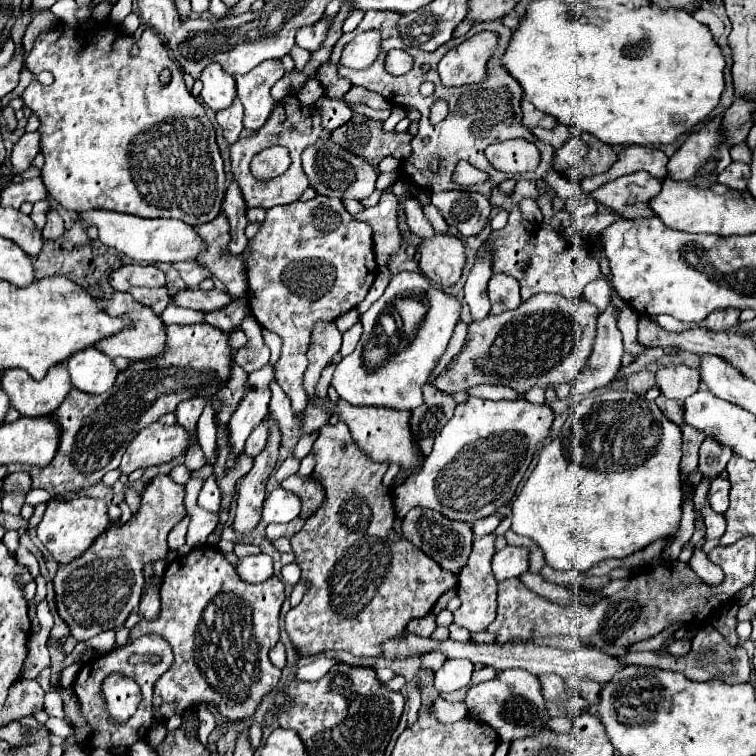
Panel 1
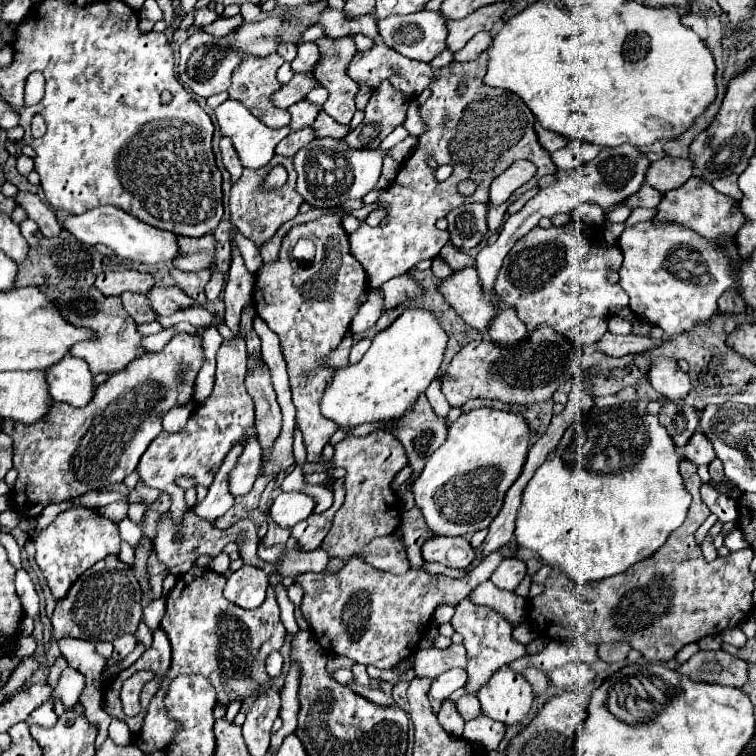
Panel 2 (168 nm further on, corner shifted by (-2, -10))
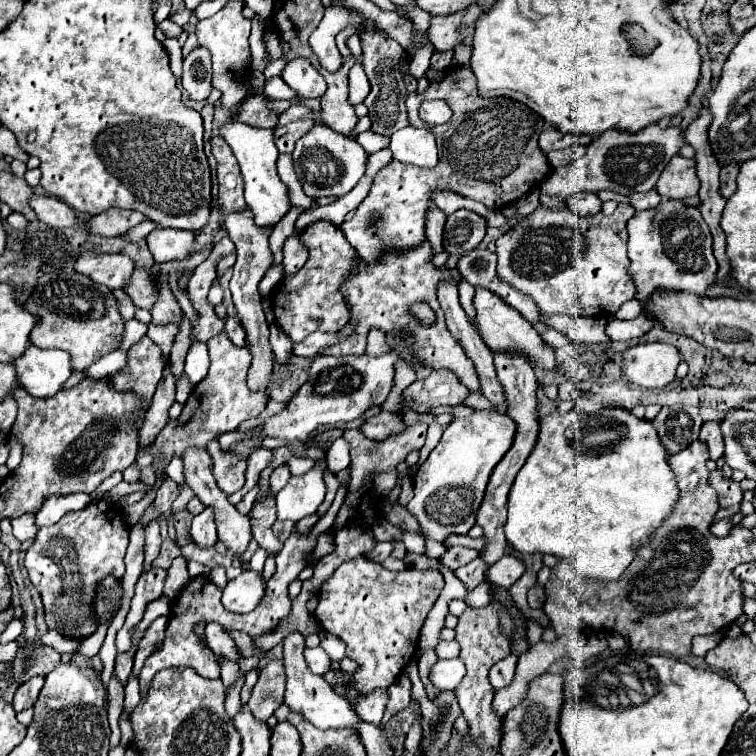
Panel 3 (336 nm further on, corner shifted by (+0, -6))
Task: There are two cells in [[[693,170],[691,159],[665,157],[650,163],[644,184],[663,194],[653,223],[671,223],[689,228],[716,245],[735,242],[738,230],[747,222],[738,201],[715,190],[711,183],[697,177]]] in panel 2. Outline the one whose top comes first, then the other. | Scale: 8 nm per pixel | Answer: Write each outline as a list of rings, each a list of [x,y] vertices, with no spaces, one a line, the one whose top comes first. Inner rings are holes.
[[[665,157],[651,162],[645,174],[645,183],[664,195],[669,190],[680,188],[693,176],[691,159]]]
[[[695,174],[680,188],[665,192],[661,202],[657,204],[657,210],[653,223],[671,223],[689,228],[716,245],[735,242],[738,230],[747,222],[738,201],[721,194],[711,183]]]

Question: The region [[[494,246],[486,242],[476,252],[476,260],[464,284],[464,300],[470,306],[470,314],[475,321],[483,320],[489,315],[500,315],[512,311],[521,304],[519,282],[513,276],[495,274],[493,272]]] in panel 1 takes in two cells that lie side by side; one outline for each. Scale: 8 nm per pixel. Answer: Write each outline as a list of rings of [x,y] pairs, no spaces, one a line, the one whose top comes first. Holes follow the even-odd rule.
[[[486,242],[476,252],[476,260],[464,284],[464,300],[470,306],[470,314],[475,321],[489,316],[491,308],[488,296],[488,282],[493,272],[494,246]]]
[[[494,274],[488,282],[487,292],[491,304],[489,315],[500,315],[520,307],[519,282],[513,276]]]

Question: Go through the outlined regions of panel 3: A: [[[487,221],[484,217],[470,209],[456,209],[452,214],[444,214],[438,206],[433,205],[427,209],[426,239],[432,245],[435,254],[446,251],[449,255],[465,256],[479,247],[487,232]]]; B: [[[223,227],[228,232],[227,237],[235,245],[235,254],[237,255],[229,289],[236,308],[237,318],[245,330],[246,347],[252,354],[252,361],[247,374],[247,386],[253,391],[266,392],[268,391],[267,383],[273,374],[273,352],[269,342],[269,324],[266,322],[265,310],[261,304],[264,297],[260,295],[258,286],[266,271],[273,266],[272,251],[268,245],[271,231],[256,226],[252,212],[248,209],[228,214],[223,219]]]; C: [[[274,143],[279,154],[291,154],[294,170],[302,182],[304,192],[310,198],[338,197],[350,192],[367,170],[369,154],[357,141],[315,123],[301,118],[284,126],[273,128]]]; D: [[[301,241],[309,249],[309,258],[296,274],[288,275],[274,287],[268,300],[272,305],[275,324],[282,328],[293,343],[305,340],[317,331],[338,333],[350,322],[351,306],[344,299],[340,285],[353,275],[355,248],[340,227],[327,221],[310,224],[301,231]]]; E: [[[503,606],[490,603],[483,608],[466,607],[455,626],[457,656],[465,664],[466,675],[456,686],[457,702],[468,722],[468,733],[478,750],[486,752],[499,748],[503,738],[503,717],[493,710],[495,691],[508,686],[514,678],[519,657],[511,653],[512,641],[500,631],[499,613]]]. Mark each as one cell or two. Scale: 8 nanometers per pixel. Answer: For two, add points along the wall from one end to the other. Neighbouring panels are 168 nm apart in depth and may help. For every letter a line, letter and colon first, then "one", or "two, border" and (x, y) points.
A: two, border (447, 215), (442, 233), (442, 247), (444, 250)
B: one
C: two, border (315, 123), (295, 143), (291, 153)
D: one
E: two, border (511, 653), (497, 660), (489, 668), (488, 681), (494, 691)

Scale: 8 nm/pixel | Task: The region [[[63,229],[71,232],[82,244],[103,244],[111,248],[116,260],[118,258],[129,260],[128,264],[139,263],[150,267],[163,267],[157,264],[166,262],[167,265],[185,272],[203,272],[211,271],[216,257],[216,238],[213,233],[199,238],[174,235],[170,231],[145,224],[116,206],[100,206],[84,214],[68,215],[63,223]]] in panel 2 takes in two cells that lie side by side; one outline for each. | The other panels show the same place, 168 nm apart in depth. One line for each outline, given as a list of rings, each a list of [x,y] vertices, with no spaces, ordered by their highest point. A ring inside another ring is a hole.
[[[100,206],[84,214],[68,215],[63,223],[63,229],[68,230],[82,244],[95,245],[103,244],[111,248],[116,260],[129,260],[127,263],[139,263],[150,267],[163,267],[157,264],[170,265],[179,256],[178,235],[167,230],[160,230],[145,224],[134,218],[134,215],[127,214],[116,206]]]
[[[213,233],[199,238],[179,236],[179,256],[170,263],[185,272],[211,271],[216,257],[216,238]]]

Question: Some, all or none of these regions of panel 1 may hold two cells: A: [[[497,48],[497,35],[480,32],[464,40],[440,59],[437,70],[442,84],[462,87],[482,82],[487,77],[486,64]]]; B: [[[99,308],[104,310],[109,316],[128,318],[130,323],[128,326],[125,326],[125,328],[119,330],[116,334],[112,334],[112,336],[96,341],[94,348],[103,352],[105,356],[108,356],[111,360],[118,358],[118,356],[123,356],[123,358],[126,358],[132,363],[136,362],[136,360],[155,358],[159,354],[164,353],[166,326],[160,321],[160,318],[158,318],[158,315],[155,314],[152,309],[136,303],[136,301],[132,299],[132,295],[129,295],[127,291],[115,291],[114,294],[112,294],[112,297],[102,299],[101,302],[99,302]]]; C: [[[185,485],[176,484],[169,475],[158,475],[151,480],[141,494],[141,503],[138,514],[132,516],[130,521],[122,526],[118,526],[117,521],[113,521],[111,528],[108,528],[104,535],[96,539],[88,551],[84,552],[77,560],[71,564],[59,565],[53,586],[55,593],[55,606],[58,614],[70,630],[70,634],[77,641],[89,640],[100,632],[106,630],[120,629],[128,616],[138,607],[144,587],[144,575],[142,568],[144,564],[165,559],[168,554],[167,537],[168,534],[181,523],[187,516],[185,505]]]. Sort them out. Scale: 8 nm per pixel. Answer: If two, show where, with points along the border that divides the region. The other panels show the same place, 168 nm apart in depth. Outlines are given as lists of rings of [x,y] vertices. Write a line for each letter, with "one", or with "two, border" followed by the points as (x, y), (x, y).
A: one
B: one
C: one

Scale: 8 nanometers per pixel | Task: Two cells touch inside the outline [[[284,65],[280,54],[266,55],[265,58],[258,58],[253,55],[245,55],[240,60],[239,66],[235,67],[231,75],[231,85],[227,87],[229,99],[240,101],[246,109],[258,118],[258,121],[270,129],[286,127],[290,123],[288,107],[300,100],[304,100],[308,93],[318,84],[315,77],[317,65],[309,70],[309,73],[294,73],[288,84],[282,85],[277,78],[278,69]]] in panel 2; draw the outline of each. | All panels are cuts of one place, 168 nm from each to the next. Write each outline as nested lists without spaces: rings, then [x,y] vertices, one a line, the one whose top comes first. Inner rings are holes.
[[[280,54],[266,55],[265,58],[258,58],[253,55],[245,55],[240,60],[239,66],[235,67],[231,75],[231,85],[227,87],[229,99],[240,101],[246,109],[258,118],[258,121],[265,124],[270,129],[286,127],[290,123],[288,109],[279,108],[272,102],[274,92],[283,86],[277,78],[278,69],[284,65],[284,60]]]
[[[317,65],[309,70],[309,73],[294,73],[292,80],[288,84],[280,87],[280,90],[274,92],[272,102],[279,108],[288,109],[292,104],[304,100],[308,93],[318,84],[315,77]]]

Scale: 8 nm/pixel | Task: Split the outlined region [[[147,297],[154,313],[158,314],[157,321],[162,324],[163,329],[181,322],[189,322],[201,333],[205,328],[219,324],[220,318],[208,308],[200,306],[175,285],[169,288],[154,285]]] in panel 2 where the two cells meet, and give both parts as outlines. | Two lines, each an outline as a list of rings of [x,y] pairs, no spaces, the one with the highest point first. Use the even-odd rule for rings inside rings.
[[[154,285],[153,290],[147,294],[154,313],[158,317],[168,317],[186,308],[199,306],[198,302],[175,285],[169,288]]]
[[[195,306],[193,308],[186,308],[168,317],[158,317],[157,319],[162,324],[163,329],[170,328],[181,322],[189,322],[201,333],[202,330],[209,326],[218,326],[220,318],[210,312],[208,308],[203,306]]]

